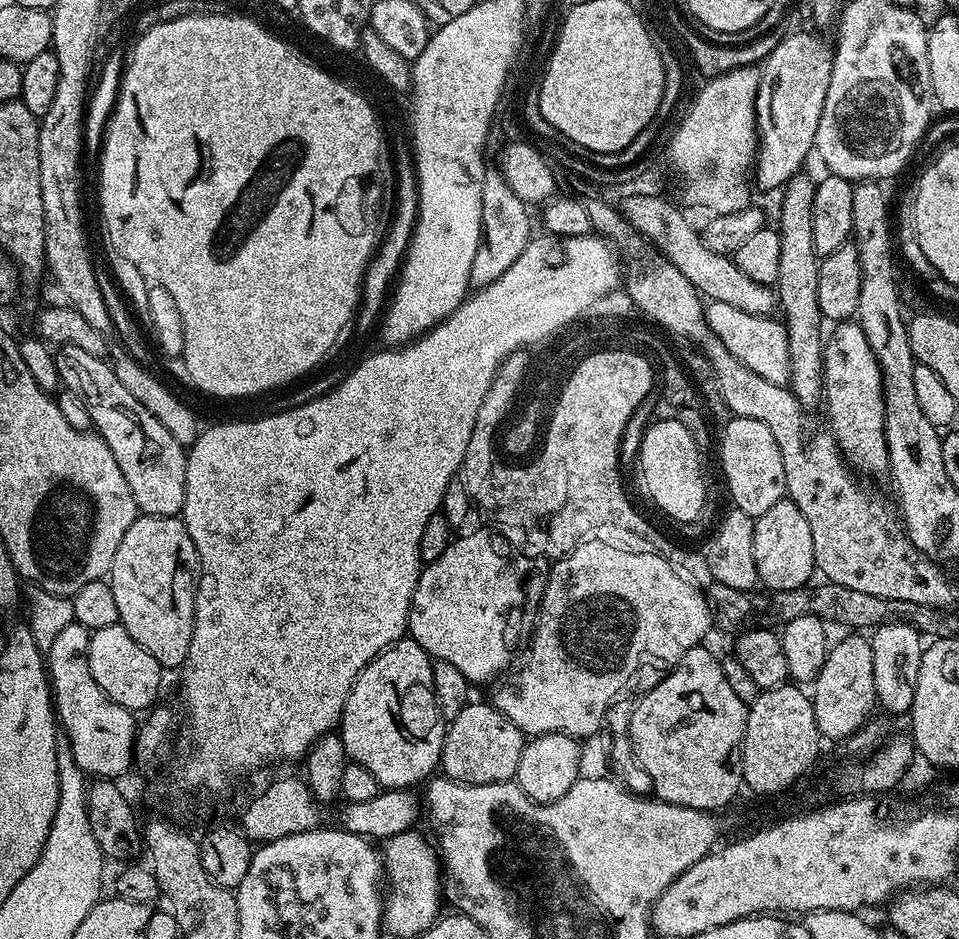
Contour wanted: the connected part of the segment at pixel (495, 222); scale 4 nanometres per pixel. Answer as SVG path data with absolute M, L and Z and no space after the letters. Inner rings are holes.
M487 169L482 186L481 243L470 270L470 286L473 289L485 288L490 282L497 281L518 260L519 254L532 239L528 212L528 206L506 185L504 176L497 169Z

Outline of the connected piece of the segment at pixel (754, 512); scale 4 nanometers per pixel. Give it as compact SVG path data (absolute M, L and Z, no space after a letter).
M733 416L727 425L719 429L720 468L728 483L731 503L738 510L753 518L766 514L774 502L785 499L786 477L782 453L768 426L753 418Z

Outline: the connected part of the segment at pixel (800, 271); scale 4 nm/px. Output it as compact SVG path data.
M804 174L791 176L782 189L784 197L780 200L780 224L778 223L780 241L782 242L782 255L778 261L778 278L774 285L775 291L778 293L779 311L781 313L784 311L782 323L788 335L788 353L790 354L788 384L798 402L808 410L811 410L816 403L819 405L822 400L824 346L826 343L825 337L823 335L820 337L822 317L818 306L818 270L820 269L821 257L817 256L814 250L814 230L811 229L810 223L815 189L815 183L811 179L808 181Z

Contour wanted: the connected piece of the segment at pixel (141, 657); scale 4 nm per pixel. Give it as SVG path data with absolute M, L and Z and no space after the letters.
M119 622L114 626L102 626L91 633L88 661L90 674L94 674L94 682L98 682L98 686L106 690L109 698L118 702L118 706L130 710L133 714L140 714L159 701L156 700L160 696L162 675L159 662L148 651L142 650L142 646L138 646L138 642L130 638L128 631Z

